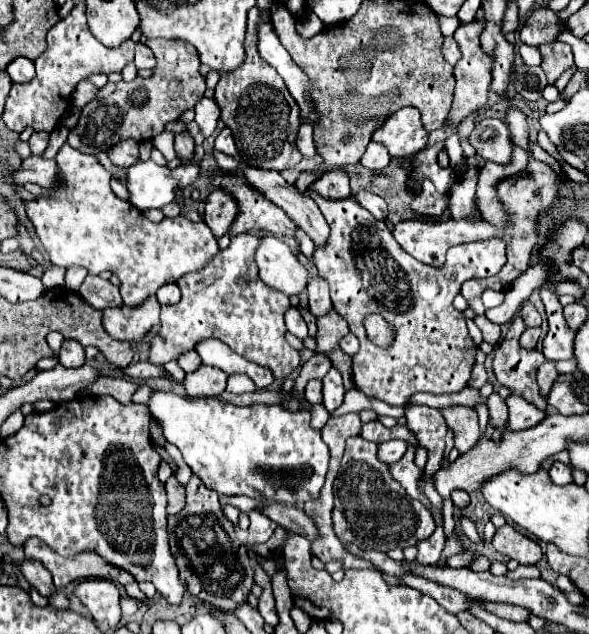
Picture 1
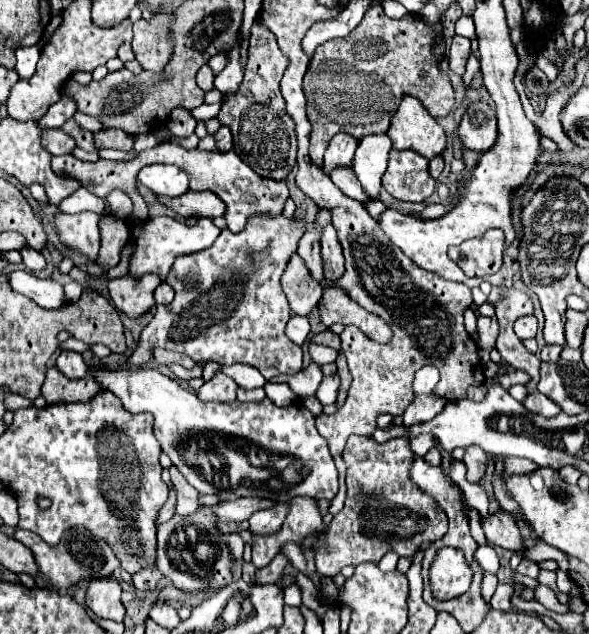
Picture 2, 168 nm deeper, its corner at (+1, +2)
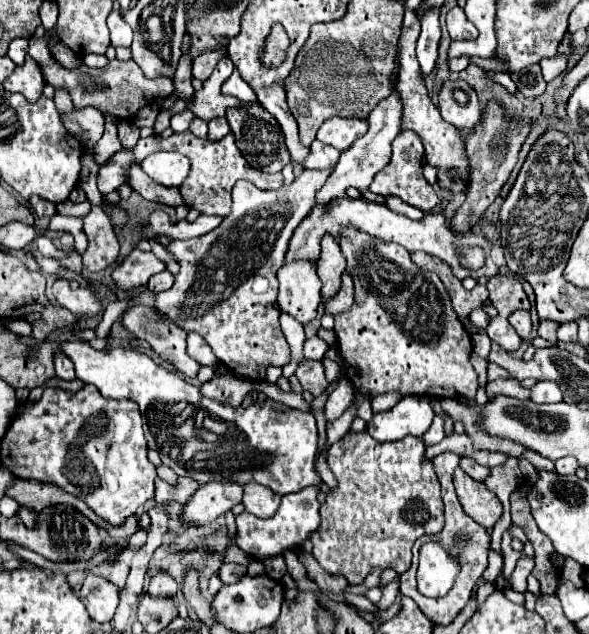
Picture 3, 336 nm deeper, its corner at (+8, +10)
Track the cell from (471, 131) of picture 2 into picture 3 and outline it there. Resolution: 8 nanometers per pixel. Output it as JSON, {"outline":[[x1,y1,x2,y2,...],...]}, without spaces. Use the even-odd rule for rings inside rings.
{"outline":[[454,78,446,80,438,92,438,108,446,122,456,128,474,128,480,122,482,106,468,82]]}

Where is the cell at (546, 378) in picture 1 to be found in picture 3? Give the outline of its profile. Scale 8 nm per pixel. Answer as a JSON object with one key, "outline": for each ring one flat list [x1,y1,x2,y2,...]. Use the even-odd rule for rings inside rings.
{"outline":[[540,320,540,326,538,326,538,336,546,338,546,340,556,340,556,330,558,330,560,322,554,322,554,320]]}

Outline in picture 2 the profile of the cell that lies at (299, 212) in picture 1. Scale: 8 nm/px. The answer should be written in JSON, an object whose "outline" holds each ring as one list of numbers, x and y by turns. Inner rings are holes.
{"outline":[[327,224,327,228,323,228,321,256,323,256,323,266,325,266,325,280,337,280,345,272,345,268,343,268,341,244,339,244,337,232,331,224]]}

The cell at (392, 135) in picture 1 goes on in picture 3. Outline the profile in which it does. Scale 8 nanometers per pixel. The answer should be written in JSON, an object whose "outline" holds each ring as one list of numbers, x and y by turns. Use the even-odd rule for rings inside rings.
{"outline":[[406,10,404,16,404,26,402,26,402,36,398,42,398,52,400,52,400,78,398,78,398,92,404,102,404,114,402,114,402,128,414,130,426,148,426,162,438,170,438,186,460,194,468,190,468,154,466,146,460,138,460,130,452,128,446,120,442,120,438,108,432,104,424,78,420,76,420,66,416,60,414,44,420,34,420,22,416,22,416,14,412,10]]}

